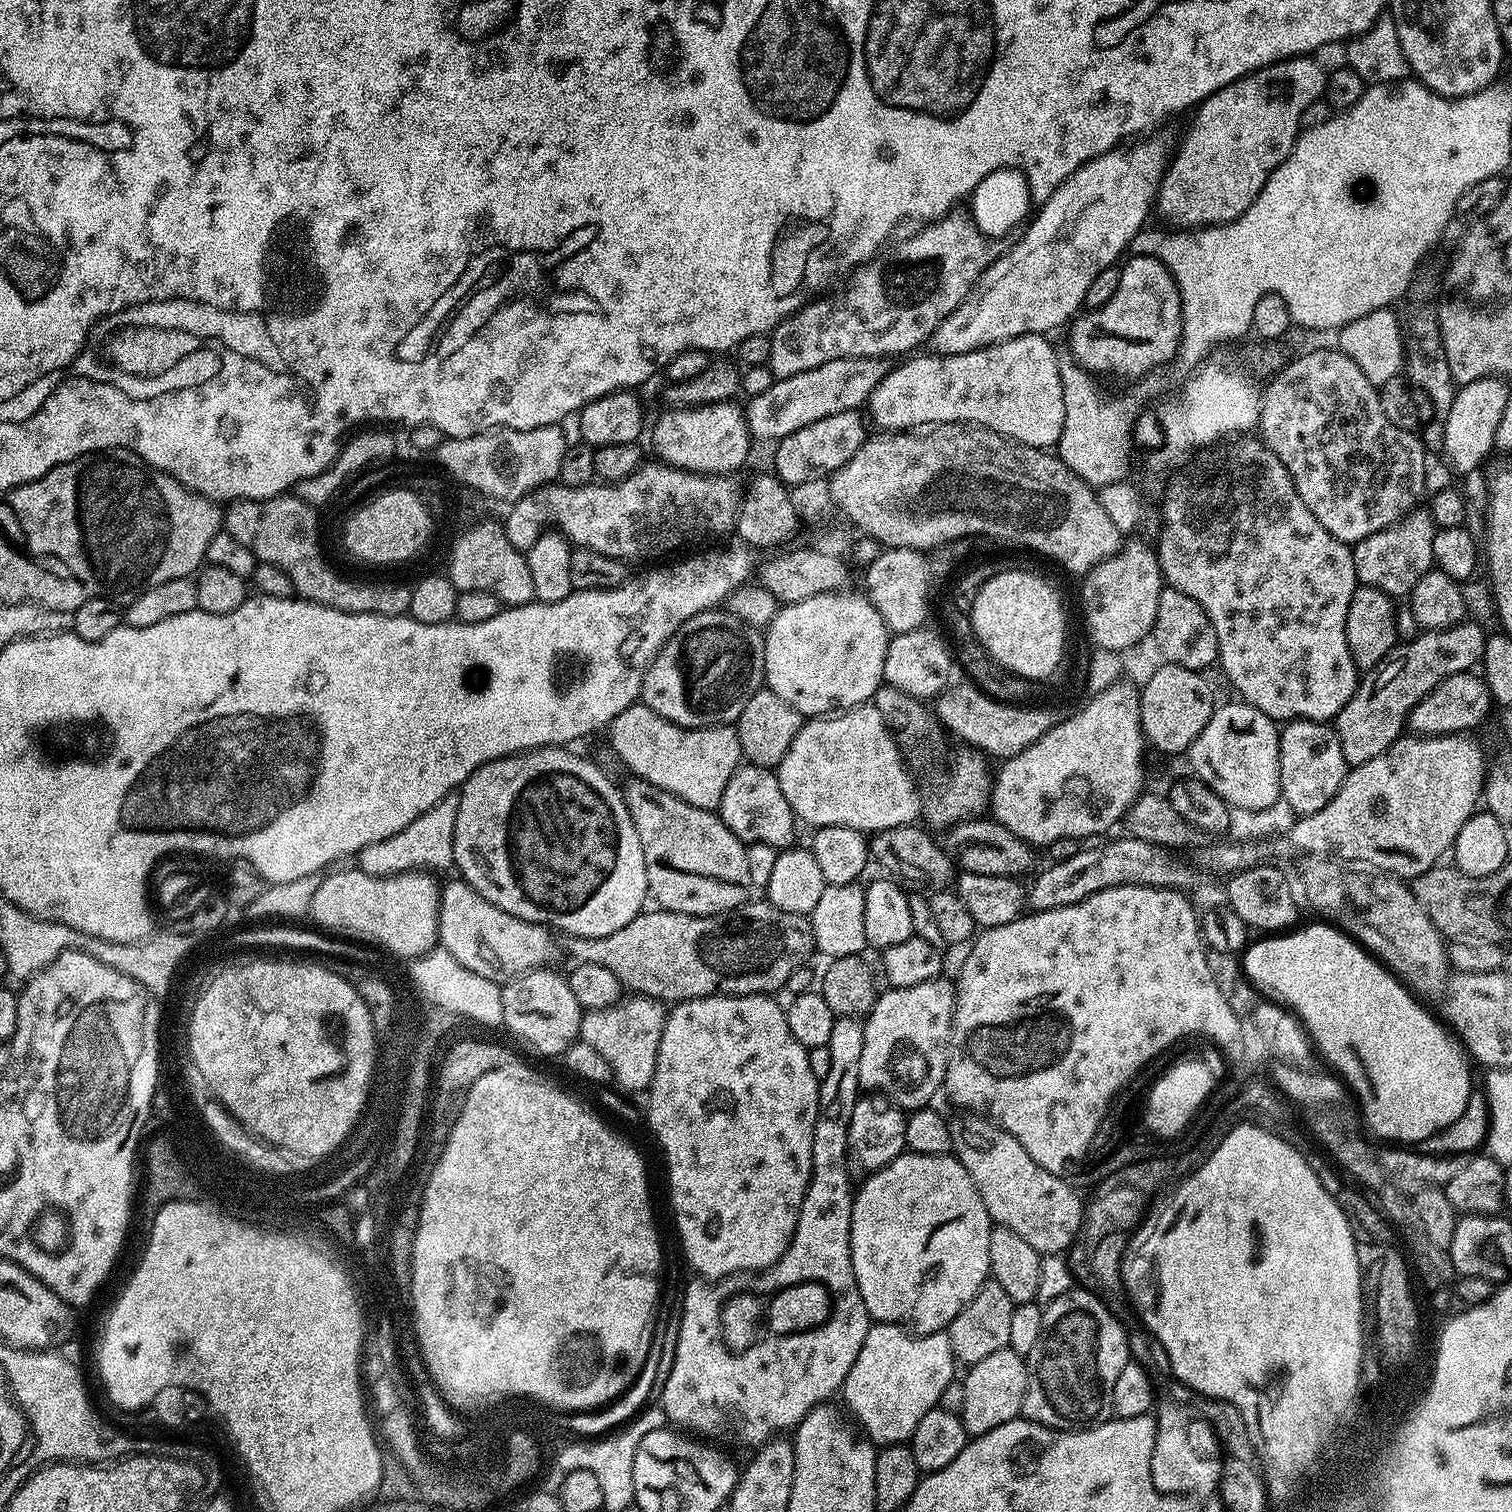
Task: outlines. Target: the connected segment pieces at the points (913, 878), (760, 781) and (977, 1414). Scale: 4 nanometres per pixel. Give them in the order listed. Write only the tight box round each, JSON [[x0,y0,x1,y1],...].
[[870,822,958,894],[718,763,797,850],[959,1347,1028,1437]]

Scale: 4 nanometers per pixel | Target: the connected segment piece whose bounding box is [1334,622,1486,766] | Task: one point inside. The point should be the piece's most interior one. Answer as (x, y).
(1376, 716)

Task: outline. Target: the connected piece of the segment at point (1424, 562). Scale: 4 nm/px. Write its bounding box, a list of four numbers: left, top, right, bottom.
[1352,508,1436,598]

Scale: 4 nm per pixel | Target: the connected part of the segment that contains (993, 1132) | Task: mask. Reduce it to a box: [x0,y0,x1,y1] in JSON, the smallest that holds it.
[948,1110,1084,1253]

